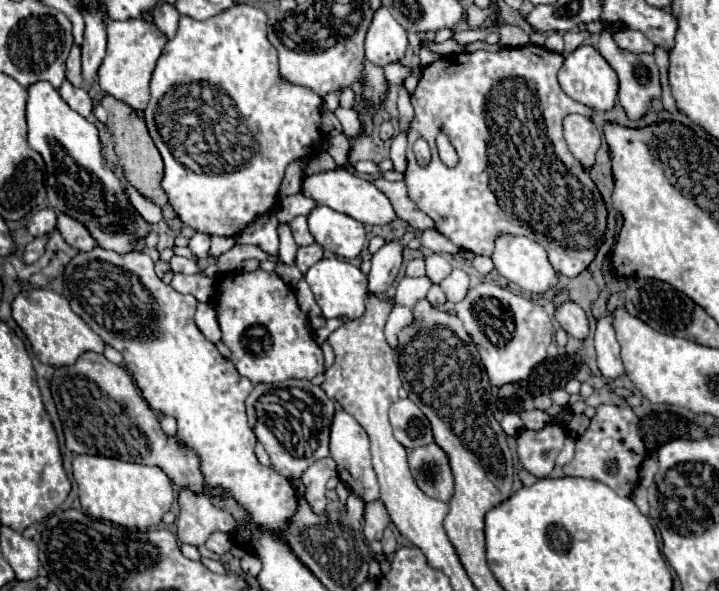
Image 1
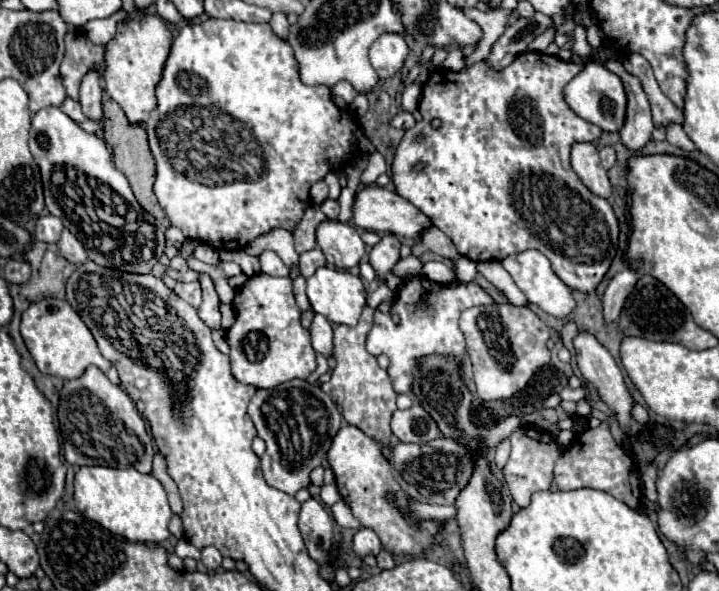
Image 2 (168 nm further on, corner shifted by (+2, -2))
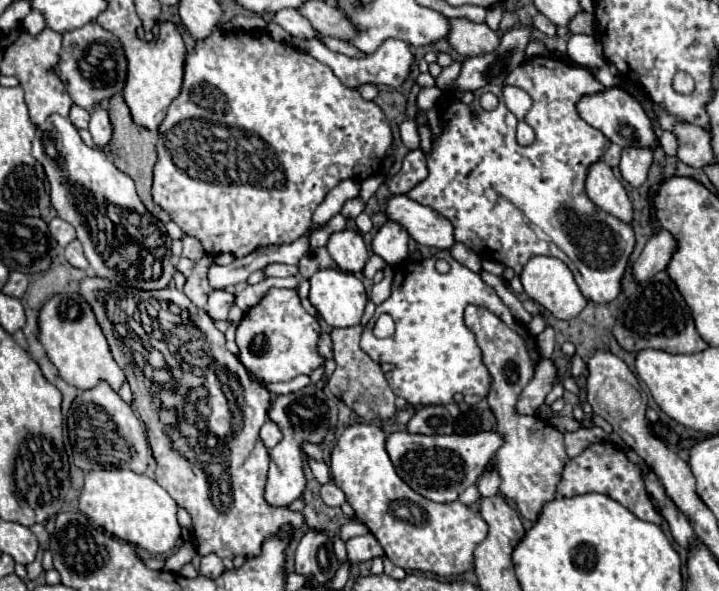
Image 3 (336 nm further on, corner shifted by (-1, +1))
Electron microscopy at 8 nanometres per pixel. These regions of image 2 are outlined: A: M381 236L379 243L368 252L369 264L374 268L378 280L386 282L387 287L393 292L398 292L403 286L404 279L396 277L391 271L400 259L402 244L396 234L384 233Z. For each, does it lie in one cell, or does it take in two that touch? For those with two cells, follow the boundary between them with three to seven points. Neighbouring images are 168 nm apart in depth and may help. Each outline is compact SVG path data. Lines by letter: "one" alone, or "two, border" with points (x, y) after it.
A: one

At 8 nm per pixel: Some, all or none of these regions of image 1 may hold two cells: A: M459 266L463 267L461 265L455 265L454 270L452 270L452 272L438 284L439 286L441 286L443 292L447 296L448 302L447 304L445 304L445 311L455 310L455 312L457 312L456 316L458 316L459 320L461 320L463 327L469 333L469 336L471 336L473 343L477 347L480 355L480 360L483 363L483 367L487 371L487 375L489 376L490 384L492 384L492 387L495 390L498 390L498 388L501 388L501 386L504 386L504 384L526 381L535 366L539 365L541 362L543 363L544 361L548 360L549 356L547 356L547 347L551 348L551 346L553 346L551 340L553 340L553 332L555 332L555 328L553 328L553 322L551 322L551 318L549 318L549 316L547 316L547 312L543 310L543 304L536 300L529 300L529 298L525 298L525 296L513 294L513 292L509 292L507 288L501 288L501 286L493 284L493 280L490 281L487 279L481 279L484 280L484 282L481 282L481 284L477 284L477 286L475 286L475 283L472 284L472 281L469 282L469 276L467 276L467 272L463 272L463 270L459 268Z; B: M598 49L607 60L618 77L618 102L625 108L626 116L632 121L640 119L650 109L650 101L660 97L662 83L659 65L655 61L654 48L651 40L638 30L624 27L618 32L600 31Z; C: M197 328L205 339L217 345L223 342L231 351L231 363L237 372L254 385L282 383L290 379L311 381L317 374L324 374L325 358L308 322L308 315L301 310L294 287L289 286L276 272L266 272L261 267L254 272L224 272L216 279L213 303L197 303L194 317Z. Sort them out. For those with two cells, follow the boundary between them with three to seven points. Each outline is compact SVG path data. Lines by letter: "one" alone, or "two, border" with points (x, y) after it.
A: two, border (471, 283), (462, 299), (459, 301), (448, 301)
B: two, border (611, 33), (612, 39), (620, 47), (636, 52), (646, 51), (653, 53)
C: two, border (213, 303), (216, 322), (221, 333), (220, 340)

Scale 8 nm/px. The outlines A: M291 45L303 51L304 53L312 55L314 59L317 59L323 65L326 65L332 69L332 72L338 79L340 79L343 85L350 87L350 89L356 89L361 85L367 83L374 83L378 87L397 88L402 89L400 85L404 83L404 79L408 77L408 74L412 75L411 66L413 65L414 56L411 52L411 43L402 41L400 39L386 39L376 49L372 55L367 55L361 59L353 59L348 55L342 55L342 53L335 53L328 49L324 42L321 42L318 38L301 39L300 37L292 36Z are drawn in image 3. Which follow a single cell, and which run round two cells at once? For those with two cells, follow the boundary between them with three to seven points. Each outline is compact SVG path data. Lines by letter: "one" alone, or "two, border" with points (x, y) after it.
A: one

